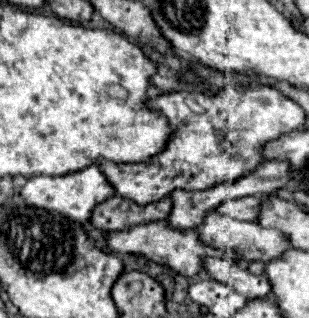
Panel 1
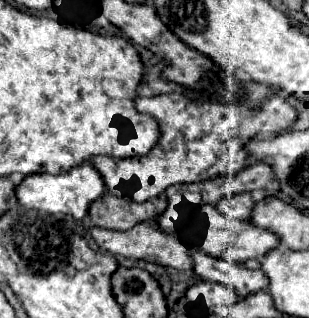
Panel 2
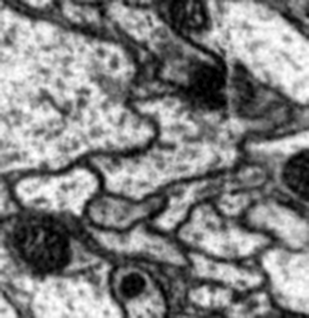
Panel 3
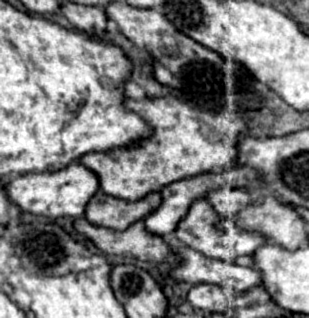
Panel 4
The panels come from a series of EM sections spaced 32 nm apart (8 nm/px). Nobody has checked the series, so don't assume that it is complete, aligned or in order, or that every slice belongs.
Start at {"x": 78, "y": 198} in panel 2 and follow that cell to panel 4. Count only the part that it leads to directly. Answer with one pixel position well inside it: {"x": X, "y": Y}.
{"x": 60, "y": 194}

